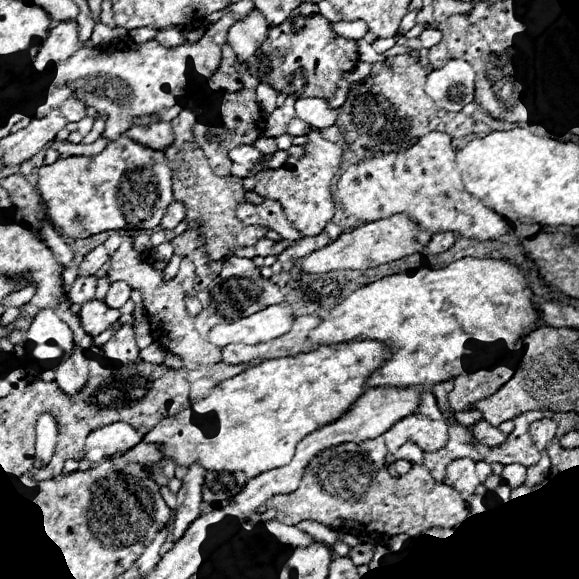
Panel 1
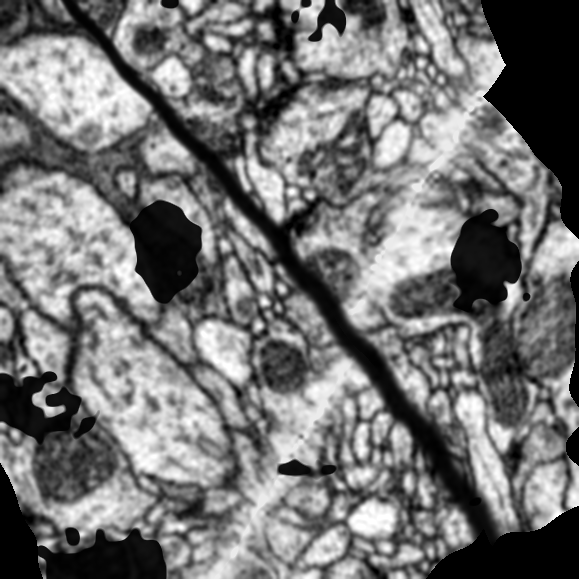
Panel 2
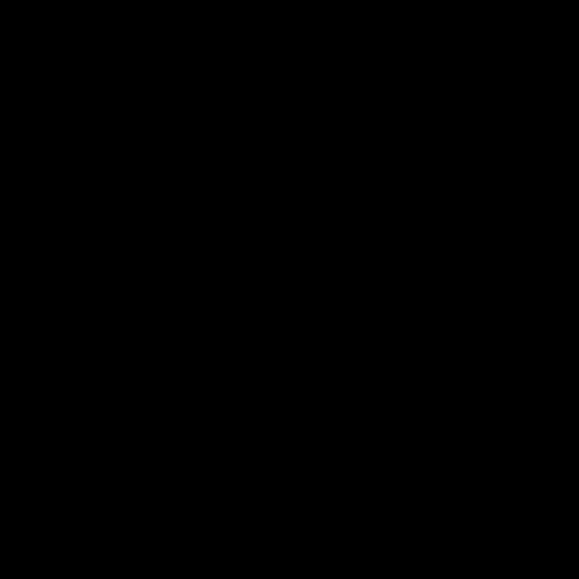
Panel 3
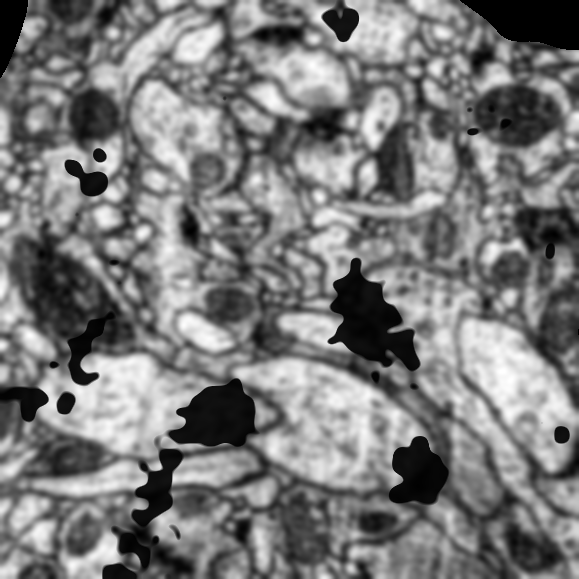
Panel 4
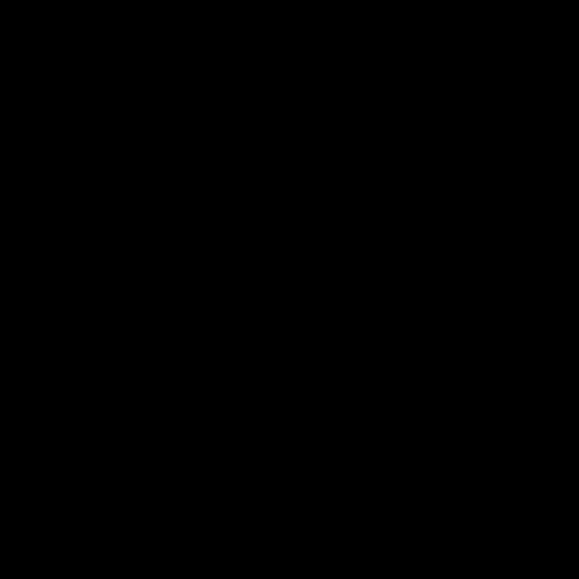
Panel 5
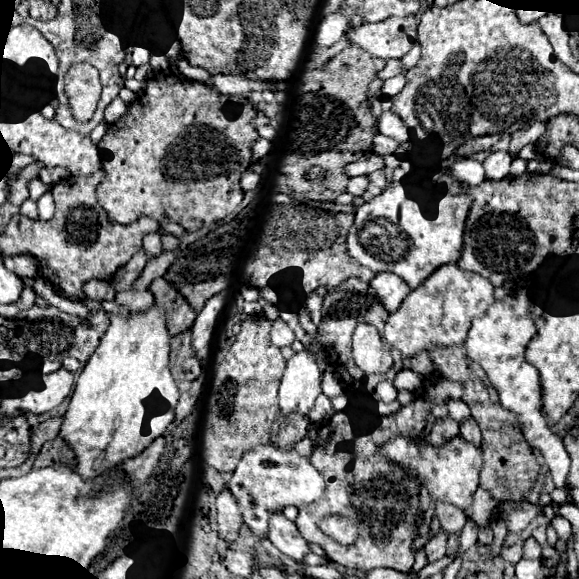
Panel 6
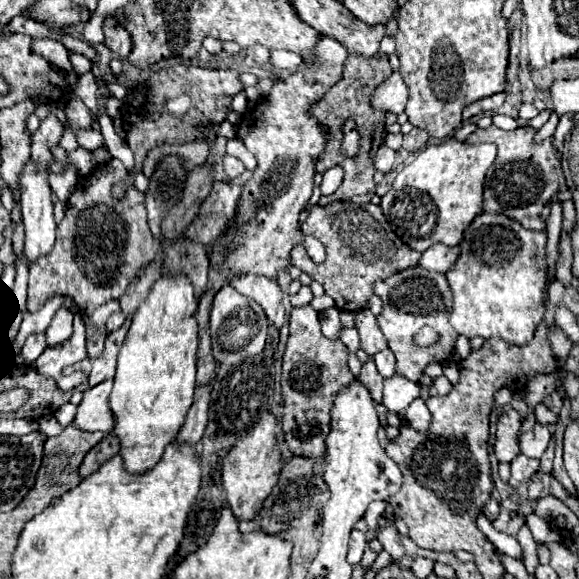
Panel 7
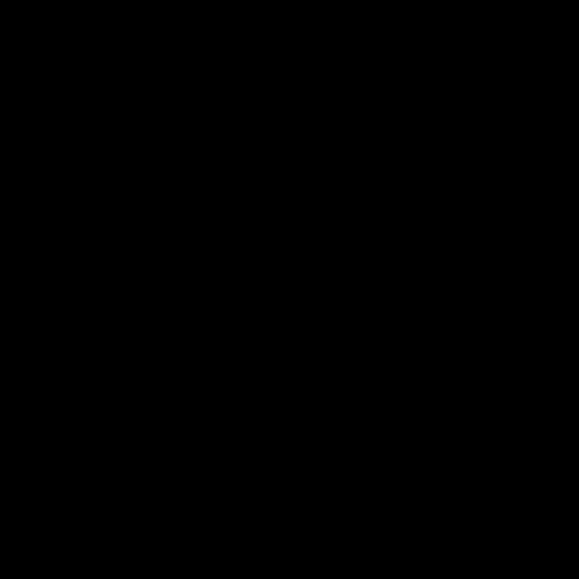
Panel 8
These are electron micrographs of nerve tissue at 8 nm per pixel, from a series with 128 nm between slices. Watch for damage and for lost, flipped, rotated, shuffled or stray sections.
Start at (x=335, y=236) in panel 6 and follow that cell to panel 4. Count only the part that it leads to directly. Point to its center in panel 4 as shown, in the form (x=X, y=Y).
(x=263, y=186)

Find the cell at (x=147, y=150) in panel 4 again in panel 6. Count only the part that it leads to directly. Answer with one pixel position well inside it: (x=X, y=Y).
(x=408, y=228)

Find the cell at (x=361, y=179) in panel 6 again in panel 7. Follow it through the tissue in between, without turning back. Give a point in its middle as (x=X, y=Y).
(x=384, y=158)

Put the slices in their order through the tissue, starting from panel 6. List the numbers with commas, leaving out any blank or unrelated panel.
6, 7, 2, 1, 4

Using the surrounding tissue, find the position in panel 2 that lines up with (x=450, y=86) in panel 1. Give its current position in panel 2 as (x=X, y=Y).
(x=177, y=79)

